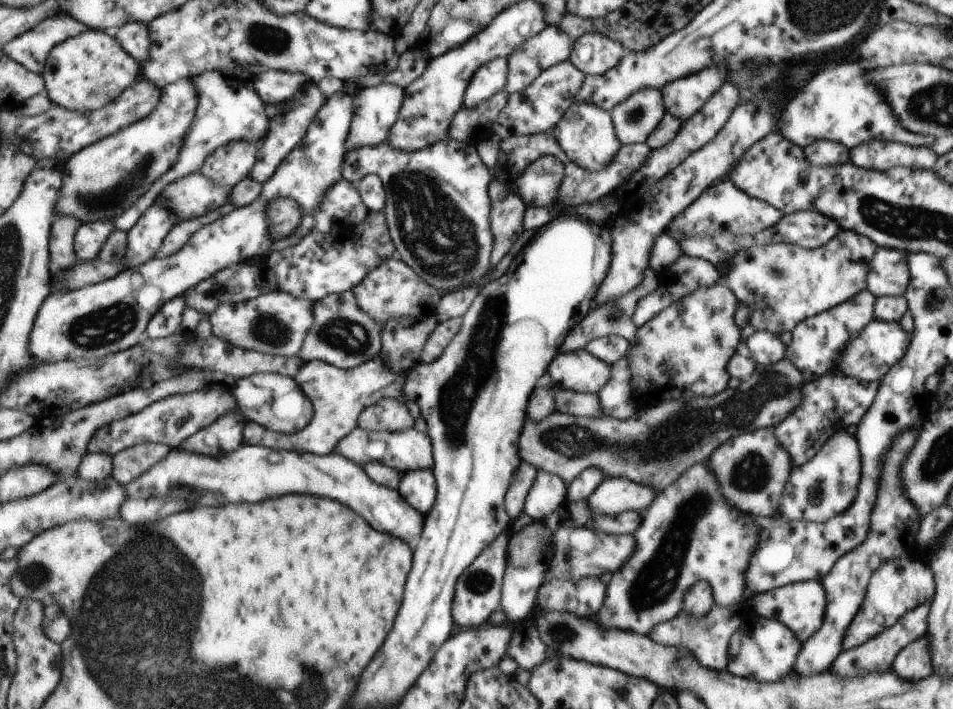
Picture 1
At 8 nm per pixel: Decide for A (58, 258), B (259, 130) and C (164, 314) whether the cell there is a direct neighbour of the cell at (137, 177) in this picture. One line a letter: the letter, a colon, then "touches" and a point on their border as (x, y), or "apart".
A: touches (70, 215)
B: touches (174, 162)
C: apart

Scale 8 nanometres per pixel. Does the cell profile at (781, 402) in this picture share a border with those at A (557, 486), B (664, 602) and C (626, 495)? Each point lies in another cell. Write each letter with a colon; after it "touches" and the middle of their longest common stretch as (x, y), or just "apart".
A: touches (555, 475)
B: touches (681, 474)
C: touches (633, 483)

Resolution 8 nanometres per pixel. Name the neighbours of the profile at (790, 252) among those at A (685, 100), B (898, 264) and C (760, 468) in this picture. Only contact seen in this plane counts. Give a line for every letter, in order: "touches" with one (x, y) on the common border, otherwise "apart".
A: apart
B: touches (868, 268)
C: apart

